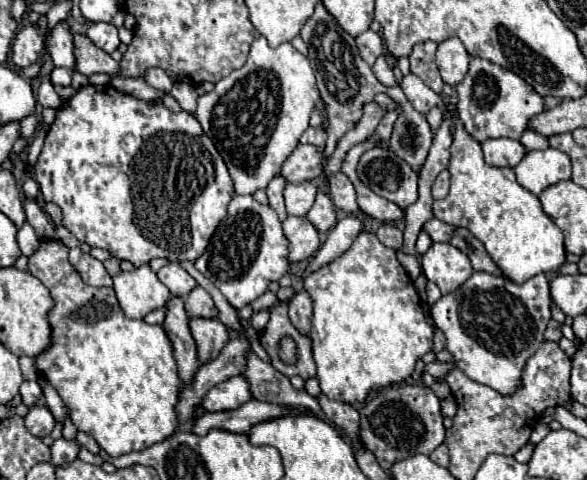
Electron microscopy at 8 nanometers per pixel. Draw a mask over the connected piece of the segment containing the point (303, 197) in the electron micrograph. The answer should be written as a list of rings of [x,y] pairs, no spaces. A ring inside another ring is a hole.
[[[306,181],[300,185],[286,185],[284,199],[288,215],[306,215],[314,203],[316,197],[316,185]]]

